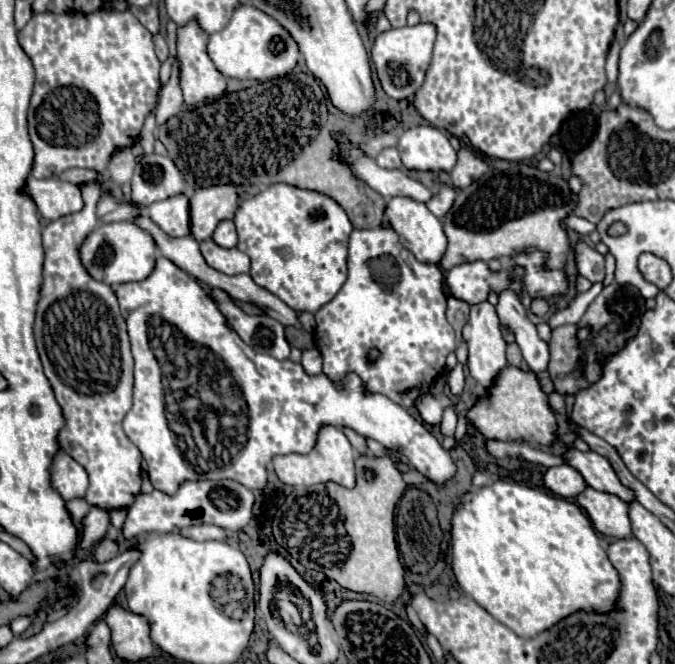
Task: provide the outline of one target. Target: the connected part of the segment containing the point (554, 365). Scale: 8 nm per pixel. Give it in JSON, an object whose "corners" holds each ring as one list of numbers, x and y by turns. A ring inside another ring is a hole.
{"corners":[[612,282,610,286,604,286,602,292,594,298,594,302,588,306,586,314,578,324,572,326,558,326,552,330,550,338,550,366,548,372,556,384,556,390,560,394,576,394,580,388,586,388,588,384,594,384,600,378,600,360,606,354,618,352,636,332,640,326,640,316,644,314,644,298,640,296,636,286,630,284,618,284],[580,326,590,326,592,336,590,340,580,348,574,332]]}

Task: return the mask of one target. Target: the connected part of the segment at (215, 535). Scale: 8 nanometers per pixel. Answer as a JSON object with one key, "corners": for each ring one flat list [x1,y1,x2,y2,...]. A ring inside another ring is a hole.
{"corners":[[200,524,200,526,188,526,184,530,176,530,178,534,192,538,192,540,226,540,226,532,222,528,216,528,212,524]]}

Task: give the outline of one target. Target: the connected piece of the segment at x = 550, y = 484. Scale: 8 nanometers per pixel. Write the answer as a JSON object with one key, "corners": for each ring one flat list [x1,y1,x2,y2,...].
{"corners":[[568,464,552,466,544,472,544,486,562,498,576,498,584,488,584,478]]}

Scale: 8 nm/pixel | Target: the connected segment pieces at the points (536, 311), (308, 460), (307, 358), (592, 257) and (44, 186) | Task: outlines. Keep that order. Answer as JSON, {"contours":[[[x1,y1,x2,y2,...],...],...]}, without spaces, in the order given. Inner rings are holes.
{"contours":[[[532,298,530,312,532,312,534,316,546,316,546,314,550,312,550,304,548,304,544,298]],[[324,424,318,432,316,446,308,454,282,454,272,458,276,476,290,486,308,486,308,484,320,484,320,482,336,482,346,488,354,488,356,484,356,470,354,470,354,448,344,436,344,432,336,426]],[[317,348,304,350,304,370,309,375,318,375,322,372,323,360]],[[578,240,574,246,574,254,576,254,576,266,578,272,588,278,590,282,602,282,606,272,604,272,604,256,590,248,584,240]],[[28,176,22,190,34,200,40,216,46,220,58,220,60,216,78,212,84,206,80,188,60,178,38,180,34,176]]]}

